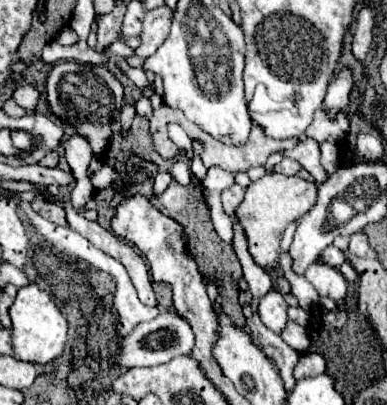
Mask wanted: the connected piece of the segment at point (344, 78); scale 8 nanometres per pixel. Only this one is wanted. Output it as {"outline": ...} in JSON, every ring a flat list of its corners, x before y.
{"outline":[[345,67,343,71,339,71,339,75,329,83,327,95,325,95,325,111,329,113,329,117,333,119,337,111,345,109,349,103,349,89,353,87,353,79,351,79,351,71]]}

